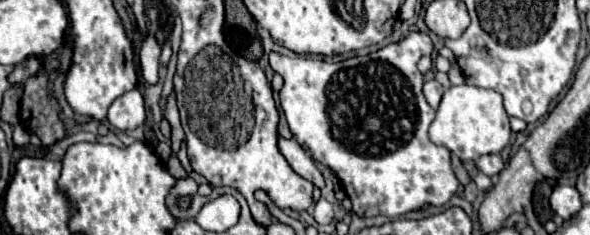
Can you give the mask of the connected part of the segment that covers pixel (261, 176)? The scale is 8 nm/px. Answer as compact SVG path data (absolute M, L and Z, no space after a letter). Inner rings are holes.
M243 56L233 58L233 62L237 62L237 70L241 70L241 74L245 74L245 82L249 82L249 86L253 86L253 102L257 102L257 126L253 126L253 138L249 138L249 142L245 142L245 146L237 146L237 150L229 150L229 154L225 154L225 150L213 150L213 146L205 146L205 142L201 142L201 138L197 138L197 134L193 134L193 130L189 130L189 122L185 122L185 106L179 106L191 166L197 174L205 176L213 186L231 186L231 188L239 190L247 200L253 196L255 190L265 190L279 208L291 208L297 212L307 210L313 202L313 184L309 180L301 178L299 174L295 174L293 168L285 162L283 154L277 148L279 114L277 114L277 108L273 102L271 86L267 82L263 70L255 62L251 62Z

